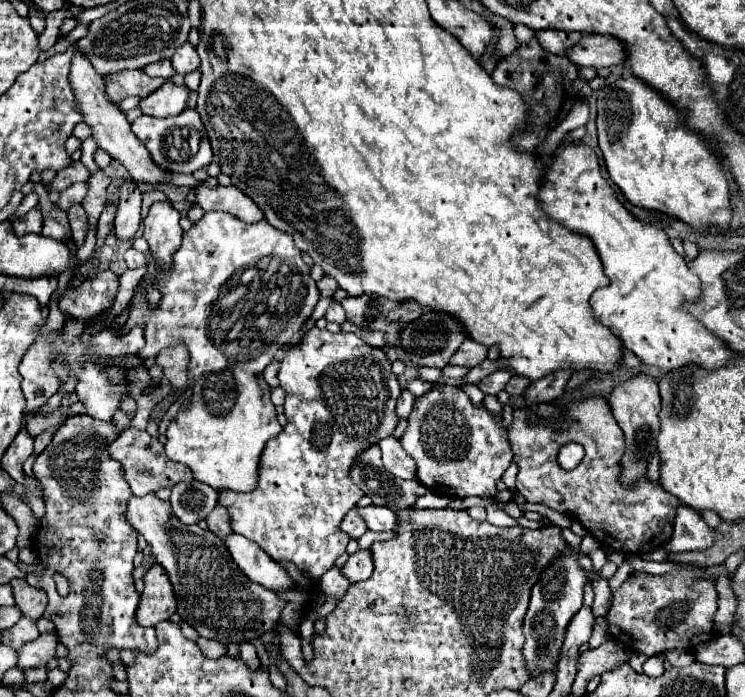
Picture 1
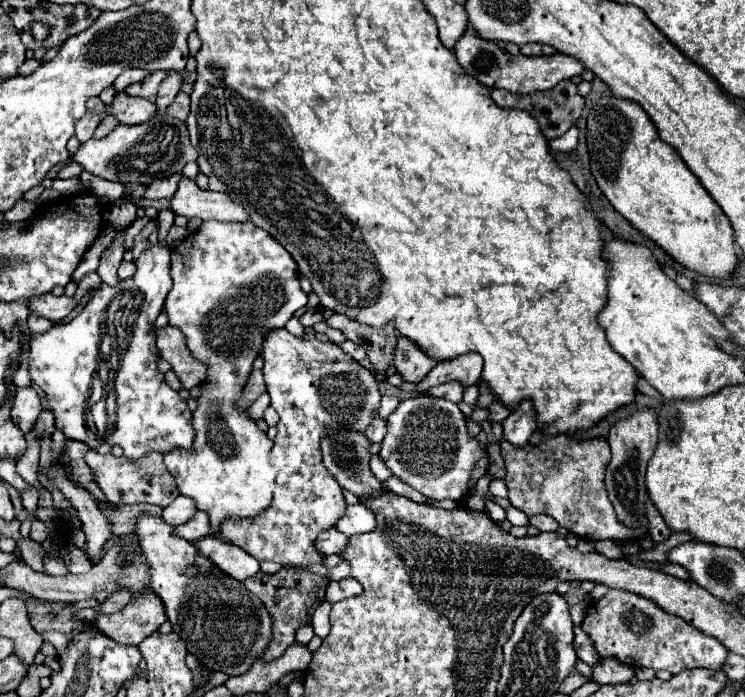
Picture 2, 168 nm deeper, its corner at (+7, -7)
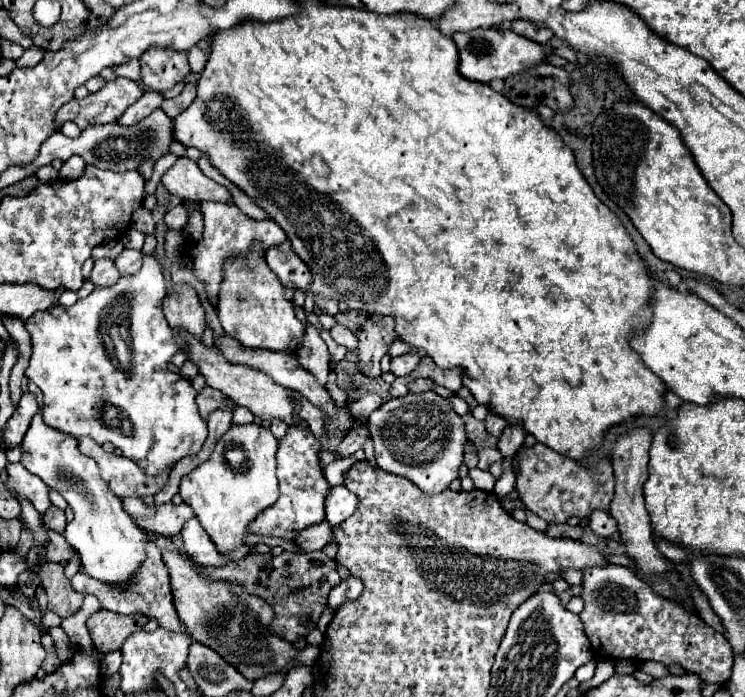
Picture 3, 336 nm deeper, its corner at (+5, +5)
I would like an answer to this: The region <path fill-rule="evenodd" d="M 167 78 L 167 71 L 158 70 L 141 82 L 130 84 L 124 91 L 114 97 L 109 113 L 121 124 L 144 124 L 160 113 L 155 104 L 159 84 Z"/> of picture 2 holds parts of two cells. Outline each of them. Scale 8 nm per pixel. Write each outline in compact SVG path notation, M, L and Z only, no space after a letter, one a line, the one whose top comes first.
M158 70L141 82L130 84L123 92L132 97L139 97L150 102L157 100L159 84L167 78L167 71Z
M122 91L114 97L109 113L114 115L121 124L137 125L144 124L160 112L155 102L132 97Z

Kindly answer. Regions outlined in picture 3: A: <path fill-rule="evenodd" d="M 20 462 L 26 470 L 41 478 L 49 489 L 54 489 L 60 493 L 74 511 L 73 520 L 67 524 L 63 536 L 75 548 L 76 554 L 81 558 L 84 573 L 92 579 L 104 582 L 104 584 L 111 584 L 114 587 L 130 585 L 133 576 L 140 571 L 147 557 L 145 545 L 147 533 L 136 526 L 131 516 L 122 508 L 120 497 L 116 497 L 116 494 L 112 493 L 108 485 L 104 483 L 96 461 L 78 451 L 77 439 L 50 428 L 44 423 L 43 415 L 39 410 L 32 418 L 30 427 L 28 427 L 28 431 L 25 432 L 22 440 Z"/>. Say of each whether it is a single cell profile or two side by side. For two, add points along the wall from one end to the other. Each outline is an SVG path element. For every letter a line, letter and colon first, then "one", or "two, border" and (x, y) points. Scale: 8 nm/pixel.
A: one

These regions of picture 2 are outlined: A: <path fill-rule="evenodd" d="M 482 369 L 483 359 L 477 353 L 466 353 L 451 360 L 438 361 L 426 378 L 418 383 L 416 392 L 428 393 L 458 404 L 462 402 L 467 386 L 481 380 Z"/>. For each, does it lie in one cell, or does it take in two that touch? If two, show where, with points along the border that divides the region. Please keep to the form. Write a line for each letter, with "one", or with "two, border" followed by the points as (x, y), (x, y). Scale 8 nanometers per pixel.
A: two, border (466, 387), (458, 380), (453, 380), (433, 385), (427, 392)

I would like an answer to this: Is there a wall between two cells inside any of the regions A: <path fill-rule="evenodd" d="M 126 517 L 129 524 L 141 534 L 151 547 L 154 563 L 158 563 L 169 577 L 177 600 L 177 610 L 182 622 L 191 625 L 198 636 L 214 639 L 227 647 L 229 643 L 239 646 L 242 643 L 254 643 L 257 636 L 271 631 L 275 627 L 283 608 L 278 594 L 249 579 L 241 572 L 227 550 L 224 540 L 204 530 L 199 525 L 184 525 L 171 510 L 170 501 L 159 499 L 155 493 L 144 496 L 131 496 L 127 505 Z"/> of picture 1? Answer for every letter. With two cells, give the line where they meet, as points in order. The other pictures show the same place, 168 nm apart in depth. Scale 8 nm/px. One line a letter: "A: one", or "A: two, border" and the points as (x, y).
A: one

